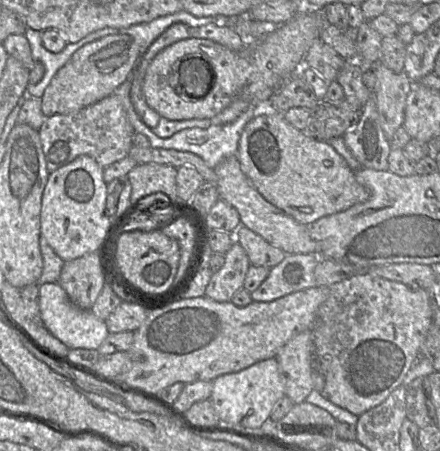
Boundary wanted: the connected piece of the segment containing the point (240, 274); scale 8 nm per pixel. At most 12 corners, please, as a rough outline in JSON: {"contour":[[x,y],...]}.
{"contour":[[234,242],[212,274],[205,297],[231,302],[250,265]]}

